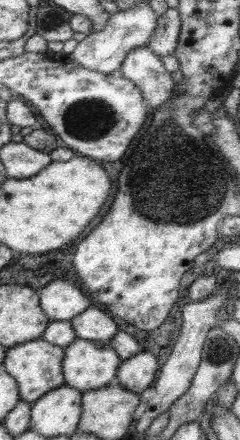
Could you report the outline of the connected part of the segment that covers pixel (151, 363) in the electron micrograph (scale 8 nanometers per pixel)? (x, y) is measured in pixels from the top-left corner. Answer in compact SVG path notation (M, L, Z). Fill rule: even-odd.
M148 351L136 353L133 357L122 360L118 365L115 383L132 394L141 395L154 381L156 375L156 357Z

